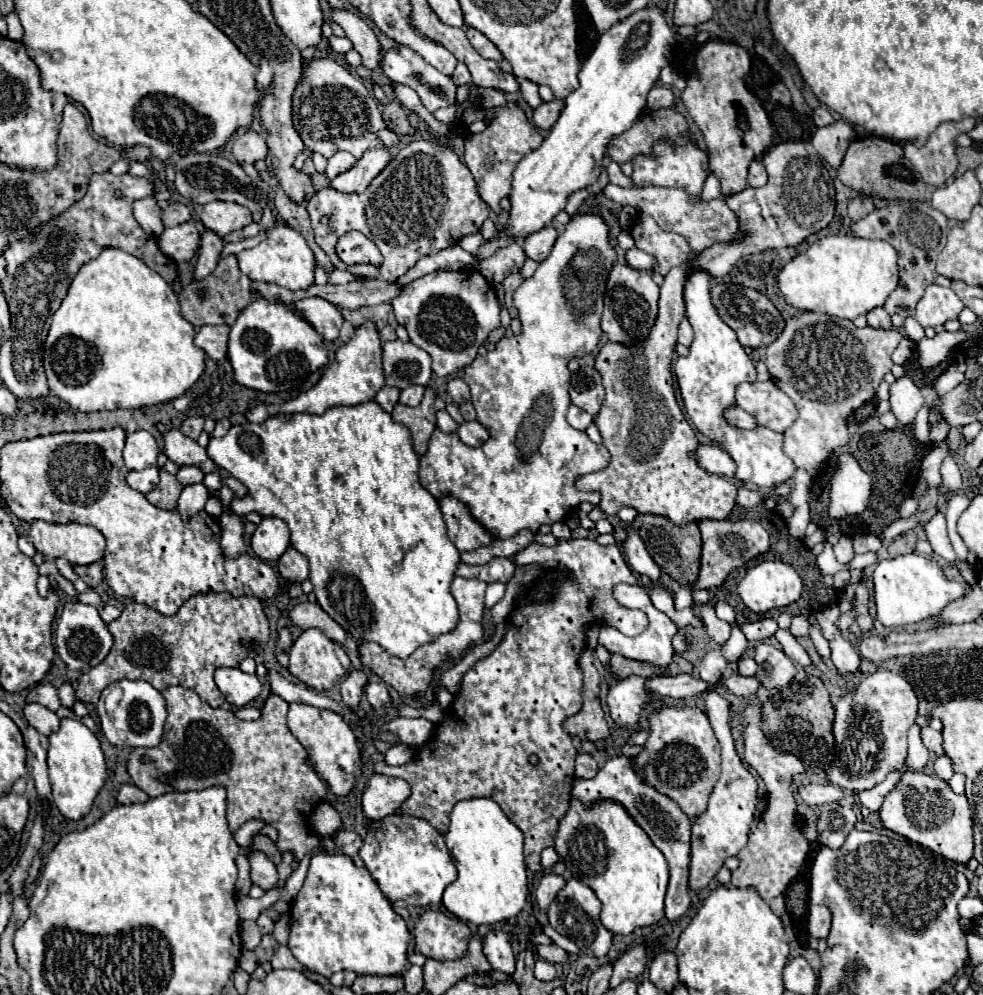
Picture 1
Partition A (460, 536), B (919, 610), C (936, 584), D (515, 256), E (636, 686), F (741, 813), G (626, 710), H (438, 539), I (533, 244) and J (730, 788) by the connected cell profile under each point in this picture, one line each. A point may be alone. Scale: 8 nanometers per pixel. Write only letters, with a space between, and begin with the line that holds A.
A
B C
D
E G
F J
H
I

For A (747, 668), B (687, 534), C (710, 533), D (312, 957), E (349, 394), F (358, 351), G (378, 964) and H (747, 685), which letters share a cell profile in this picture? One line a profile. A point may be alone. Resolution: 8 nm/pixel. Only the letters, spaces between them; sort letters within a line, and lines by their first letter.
A
B
C
D G
E F
H

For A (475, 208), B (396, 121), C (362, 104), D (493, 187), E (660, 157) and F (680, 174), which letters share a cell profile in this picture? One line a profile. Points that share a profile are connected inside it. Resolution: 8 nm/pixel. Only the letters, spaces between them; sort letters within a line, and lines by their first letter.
A
B
C
D
E F

